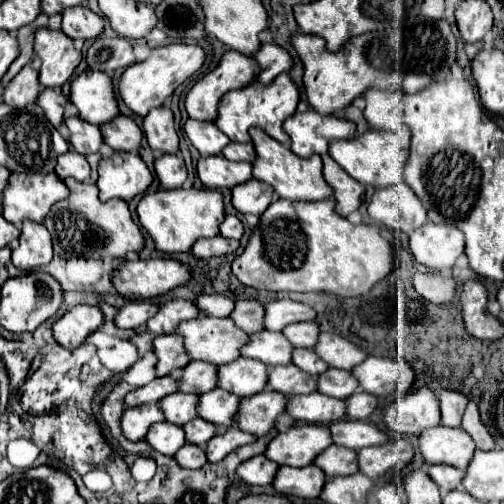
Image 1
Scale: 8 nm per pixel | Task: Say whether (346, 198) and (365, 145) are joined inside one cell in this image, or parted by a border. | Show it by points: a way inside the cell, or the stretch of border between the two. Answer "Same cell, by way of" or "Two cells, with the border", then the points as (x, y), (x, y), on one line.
Two cells, with the border (328, 154), (351, 177), (353, 177), (355, 181), (358, 181), (360, 184), (363, 184), (366, 187)

